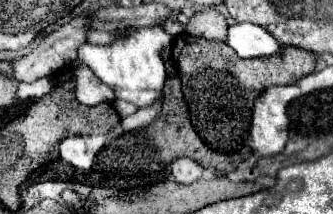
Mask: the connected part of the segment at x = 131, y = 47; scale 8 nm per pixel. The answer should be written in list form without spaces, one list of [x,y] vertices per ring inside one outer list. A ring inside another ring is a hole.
[[[160,25],[132,29],[128,37],[118,39],[108,47],[98,45],[82,45],[78,49],[78,59],[84,61],[100,81],[114,89],[114,99],[130,101],[132,105],[150,107],[162,97],[162,87],[166,81],[166,67],[160,57],[164,47],[172,45],[172,35],[168,35]]]

